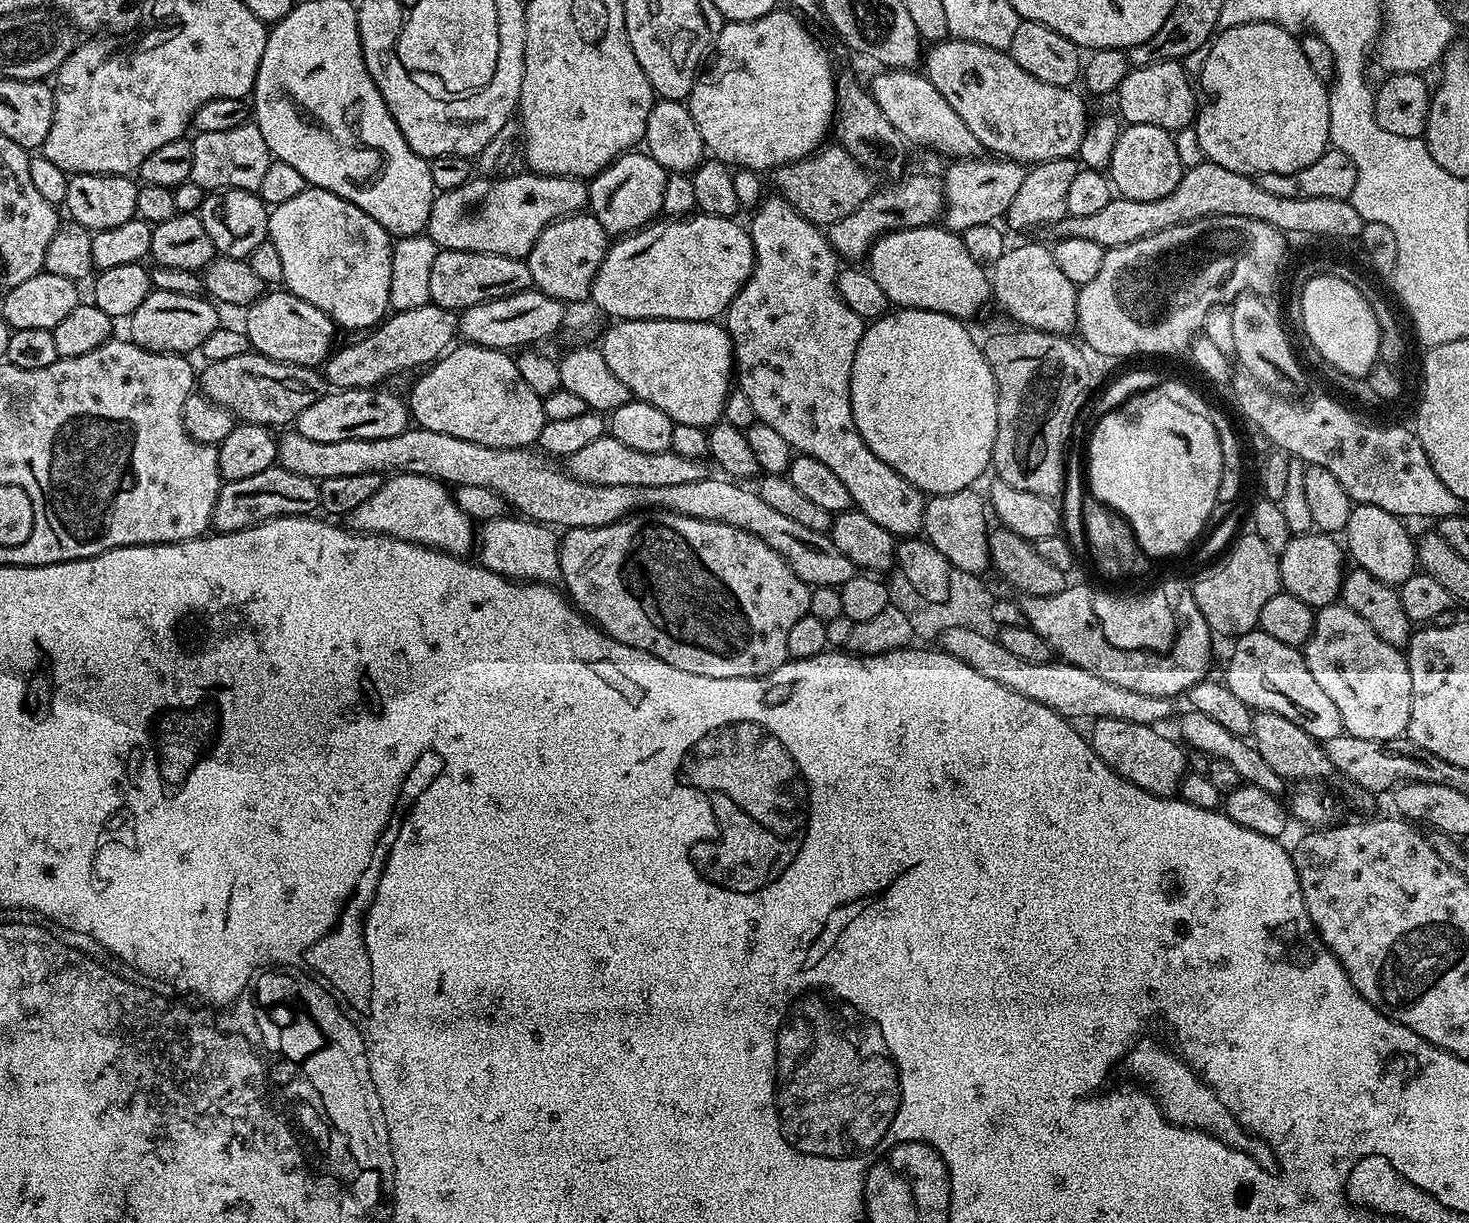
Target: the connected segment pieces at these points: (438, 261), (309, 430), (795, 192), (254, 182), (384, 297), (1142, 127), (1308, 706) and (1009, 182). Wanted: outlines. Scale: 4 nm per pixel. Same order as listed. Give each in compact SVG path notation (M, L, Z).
M440 250L430 266L430 301L440 308L463 310L478 302L524 292L533 287L527 259L503 256L493 252L467 252L466 250Z
M384 386L350 388L329 391L318 402L306 406L294 421L295 431L310 442L348 442L349 440L373 440L383 436L397 436L410 424L408 405Z
M836 142L825 143L800 160L781 164L774 176L784 199L795 206L798 214L817 226L827 226L838 222L838 218L846 218L846 214L854 214L874 191L873 173Z
M255 122L238 124L228 130L201 132L192 140L192 149L194 166L191 180L205 190L241 188L259 193L266 166L274 159L266 146L266 138L262 138L262 130L258 130Z
M305 187L298 198L282 202L271 209L268 239L282 258L283 283L292 295L318 306L331 318L333 325L371 330L385 319L390 305L390 266L393 237L370 214L324 188Z
M1129 124L1121 131L1114 146L1110 179L1112 187L1123 199L1134 202L1154 202L1166 198L1178 186L1182 165L1178 158L1173 133L1149 124Z
M1259 630L1247 632L1245 636L1239 637L1235 644L1236 649L1228 660L1226 683L1230 690L1234 690L1234 694L1238 694L1238 698L1242 698L1242 702L1248 704L1249 708L1280 714L1283 718L1297 723L1306 734L1319 742L1329 740L1344 732L1342 714L1338 714L1338 706L1334 706L1334 702L1324 693L1322 686L1314 682L1314 674L1310 674L1303 655L1297 649L1278 642L1278 638L1270 638L1270 634Z
M960 158L945 170L942 175L944 203L946 205L942 220L951 231L963 234L970 226L990 224L999 221L1014 202L1014 194L1018 194L1022 186L1026 168L1021 161L1007 158Z

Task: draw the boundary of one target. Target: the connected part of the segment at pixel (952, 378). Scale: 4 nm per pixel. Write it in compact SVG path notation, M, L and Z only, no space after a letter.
M921 308L892 310L881 316L879 320L871 321L865 327L864 337L860 339L860 345L854 354L854 362L852 363L850 402L852 403L854 422L858 426L858 434L862 434L866 446L870 446L870 450L874 450L874 454L878 454L878 458L882 458L882 462L886 462L886 466L890 466L899 476L909 480L921 492L932 496L941 496L963 488L972 488L975 485L975 480L984 471L989 471L992 463L992 447L996 437L996 419L998 418L996 383L981 345L972 341L971 334L964 327L965 325L956 317L947 316L941 312L931 312Z

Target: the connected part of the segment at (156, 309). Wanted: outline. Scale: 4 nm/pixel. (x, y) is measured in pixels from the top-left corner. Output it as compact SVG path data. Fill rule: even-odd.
M153 290L148 293L147 298L142 302L142 306L138 306L138 310L134 310L130 319L127 321L128 332L132 343L145 348L151 352L175 352L177 354L192 354L199 349L202 342L206 342L206 338L210 338L210 334L214 334L216 328L221 327L222 320L216 313L217 305L211 299L204 296L191 296L190 294L174 294L173 292L161 292Z

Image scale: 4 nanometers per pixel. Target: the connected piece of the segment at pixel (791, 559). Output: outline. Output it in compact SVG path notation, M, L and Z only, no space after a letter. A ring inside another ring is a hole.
M739 483L728 488L728 521L736 528L744 528L753 533L762 542L774 549L785 562L792 567L794 574L802 578L809 586L839 586L847 582L851 576L857 575L858 567L838 546L834 546L828 532L806 530L798 522L778 514L767 502L762 502L759 491L744 488Z

